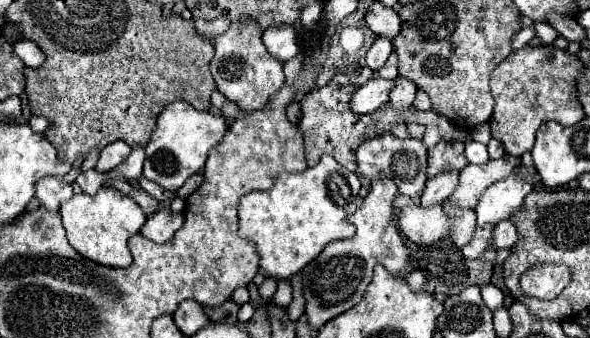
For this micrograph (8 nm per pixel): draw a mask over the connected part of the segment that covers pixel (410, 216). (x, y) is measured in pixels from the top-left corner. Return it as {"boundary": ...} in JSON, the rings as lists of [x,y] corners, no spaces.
{"boundary":[[[441,205],[403,207],[397,217],[399,231],[417,245],[433,245],[449,235],[449,219]]]}

